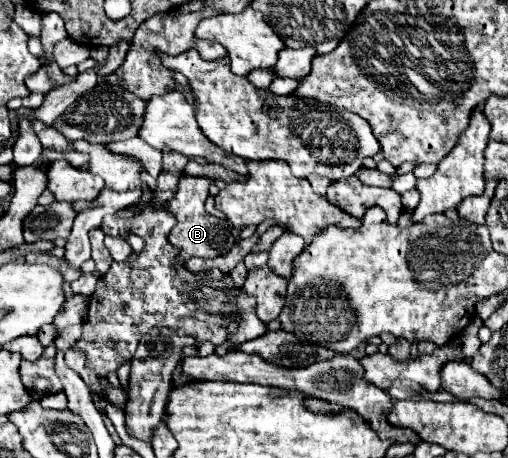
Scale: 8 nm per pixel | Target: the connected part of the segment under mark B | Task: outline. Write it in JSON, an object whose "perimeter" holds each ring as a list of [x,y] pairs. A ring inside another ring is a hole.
{"perimeter":[[[182,174],[174,198],[166,204],[168,212],[176,218],[176,226],[172,228],[168,242],[174,248],[178,248],[178,256],[176,256],[178,262],[186,262],[190,258],[212,260],[234,248],[232,226],[226,220],[220,220],[204,210],[204,202],[208,198],[208,186],[210,186],[210,182],[206,178],[194,178],[194,176]]]}

